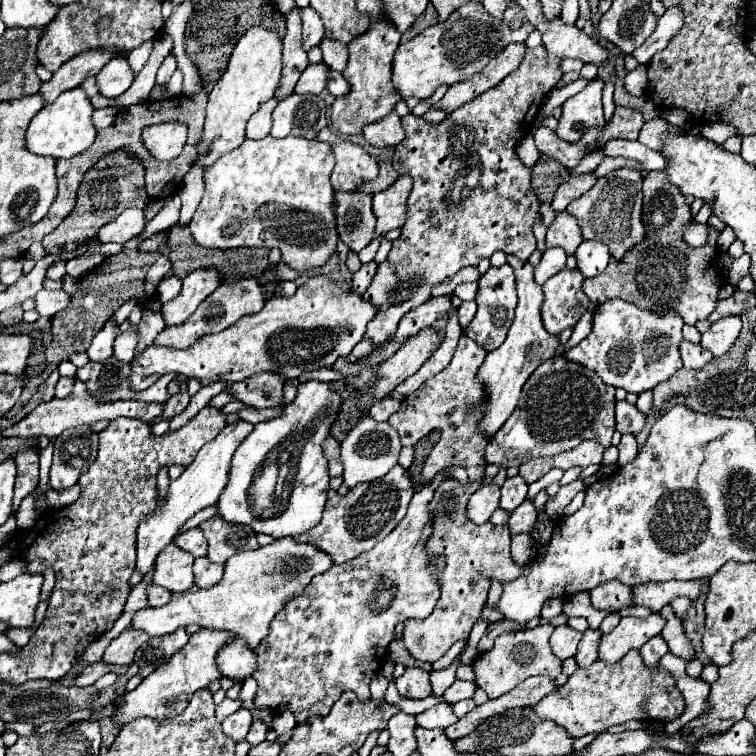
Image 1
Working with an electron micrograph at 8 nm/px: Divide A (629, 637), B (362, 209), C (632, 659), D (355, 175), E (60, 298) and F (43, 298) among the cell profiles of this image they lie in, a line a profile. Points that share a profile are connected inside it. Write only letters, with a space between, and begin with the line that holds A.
A
B
C
D
E F

